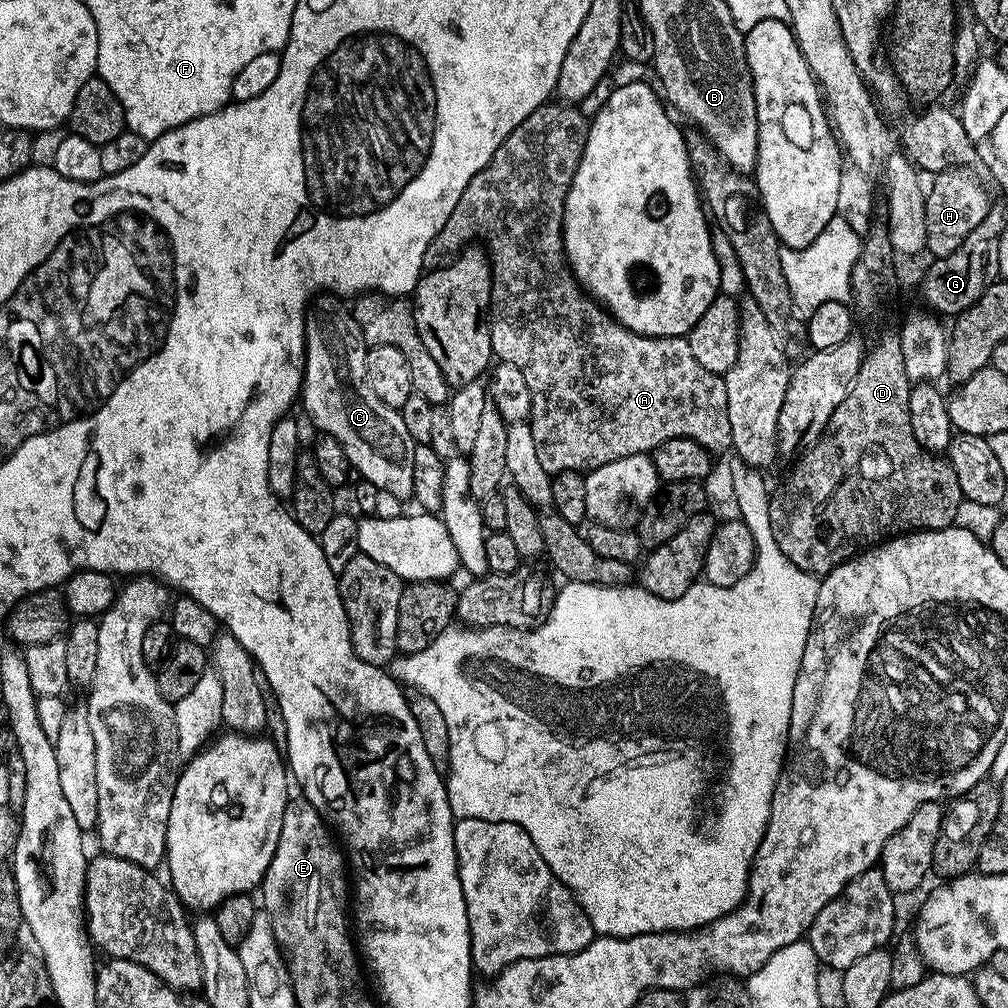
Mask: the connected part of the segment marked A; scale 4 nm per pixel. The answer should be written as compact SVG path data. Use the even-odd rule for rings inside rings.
M549 102L538 106L538 110L534 110L534 114L526 117L504 139L502 146L498 146L494 158L490 158L488 165L482 170L478 170L478 174L474 174L474 178L470 178L470 186L466 186L466 190L462 190L462 198L458 198L458 206L454 206L450 218L446 218L446 226L442 226L442 230L438 230L434 242L430 242L430 246L426 250L425 265L440 266L451 261L461 249L475 241L472 239L476 235L488 240L486 248L490 253L492 266L492 307L490 309L492 350L499 361L506 361L522 371L522 378L525 379L531 396L531 414L528 423L531 426L534 442L538 446L538 462L542 462L542 466L548 473L589 472L618 457L630 457L636 453L651 453L663 440L674 437L688 437L691 440L697 440L703 448L713 454L729 451L732 448L732 435L730 434L730 414L726 402L726 386L723 375L698 366L698 358L694 358L694 354L690 354L690 346L685 337L639 336L638 333L631 332L626 325L618 323L603 304L589 296L581 288L579 280L572 275L572 270L568 266L568 255L564 252L564 207L566 206L566 196L574 182L574 174L578 170L578 162L582 158L582 150L586 146L590 123L589 117L587 115L584 117L576 108L579 107L568 102Z

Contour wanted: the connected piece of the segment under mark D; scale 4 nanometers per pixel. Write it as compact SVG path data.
M896 330L884 332L873 344L867 345L864 361L858 370L858 378L852 384L850 394L846 394L842 406L838 406L838 410L834 410L826 430L820 435L818 442L814 442L812 447L795 461L797 464L793 466L788 481L777 492L775 489L771 493L768 501L770 526L774 530L774 538L782 550L782 554L786 554L786 558L790 558L790 562L794 562L794 566L798 566L804 572L827 574L834 571L840 564L851 560L853 556L863 552L865 548L871 548L893 536L903 536L917 530L951 528L955 525L958 506L965 499L966 494L962 490L962 486L958 486L958 474L954 474L954 466L948 463L943 455L928 452L919 444L918 439L914 438L914 432L910 426L910 413L907 409L909 387L910 381L902 360L900 333Z

